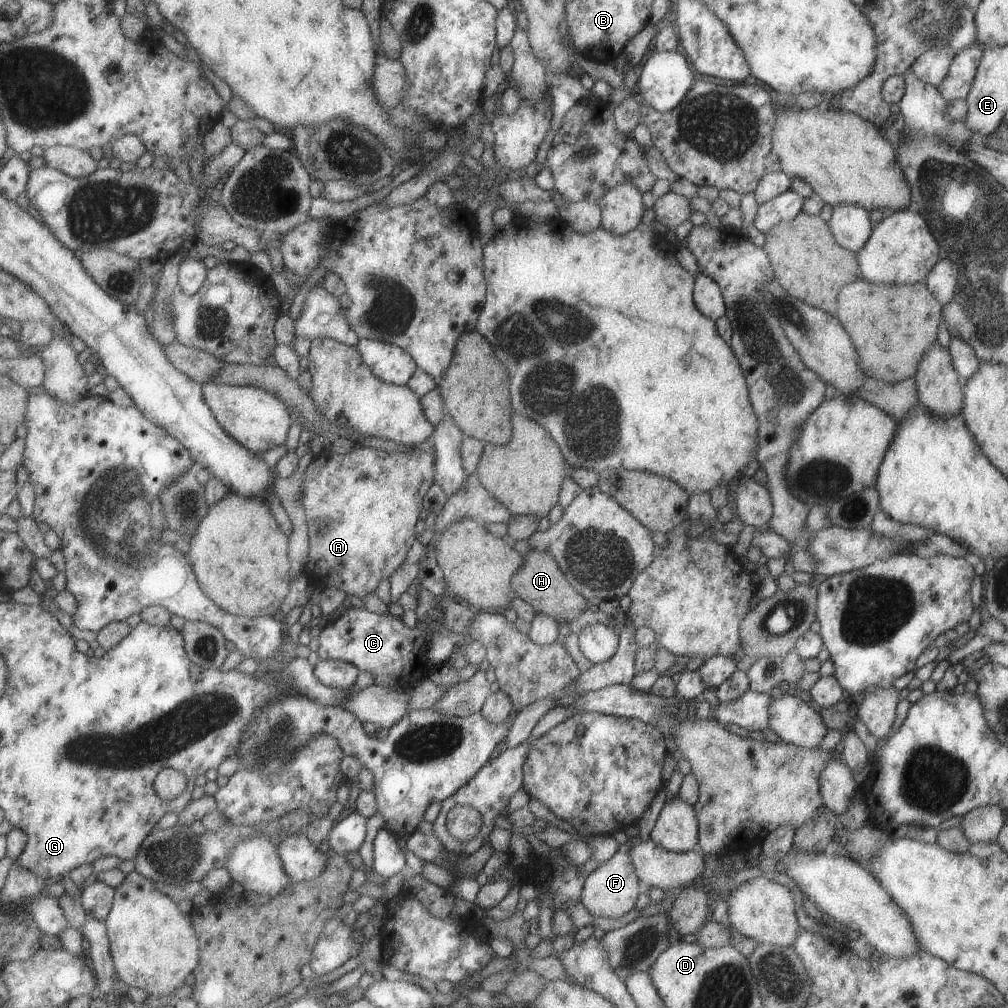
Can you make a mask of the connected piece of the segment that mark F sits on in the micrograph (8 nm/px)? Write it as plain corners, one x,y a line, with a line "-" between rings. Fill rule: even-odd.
620,844
611,858
598,864
585,878
582,903
593,917
619,918
627,910
631,910
635,900
637,900
637,894
639,894
637,892
637,879
632,861
629,860
629,846

